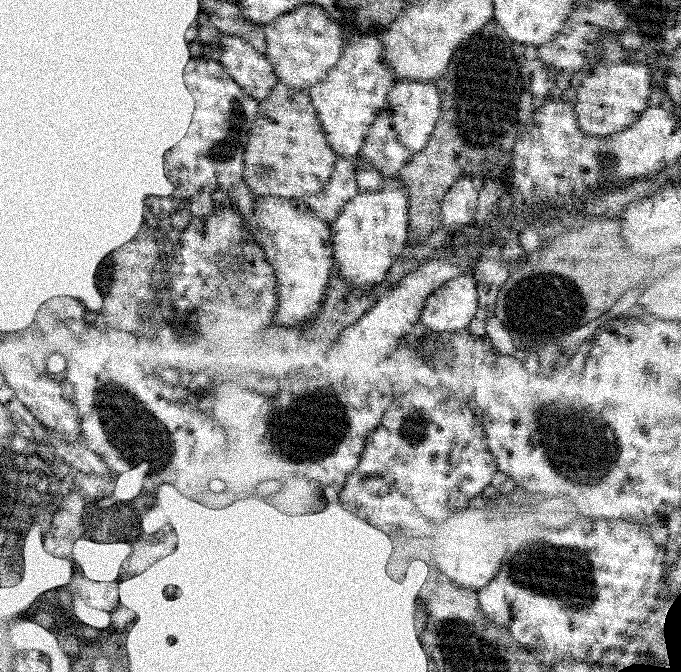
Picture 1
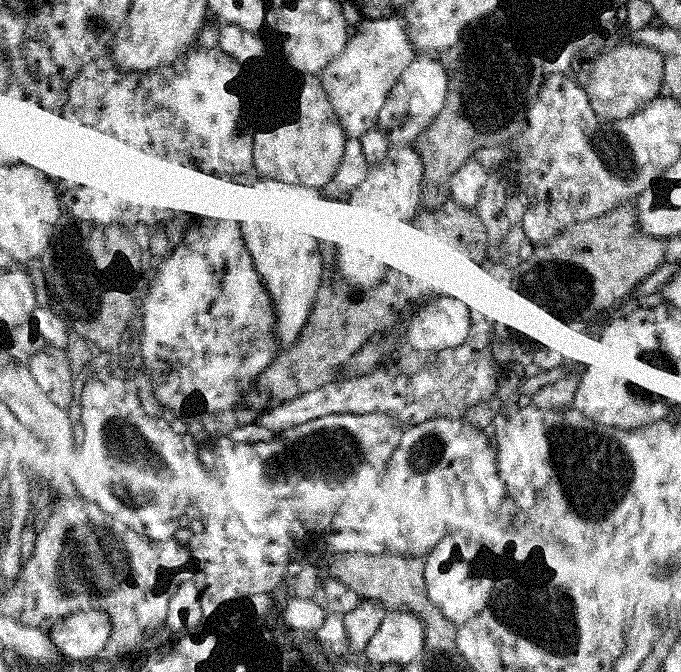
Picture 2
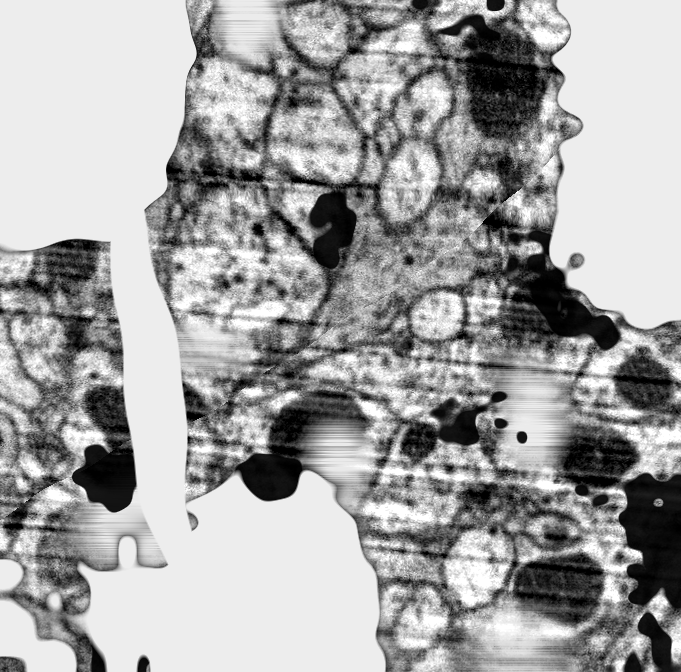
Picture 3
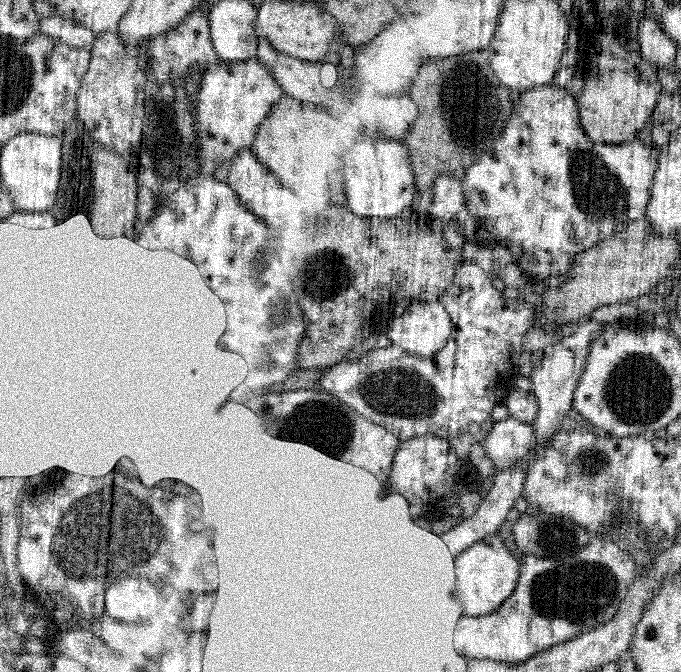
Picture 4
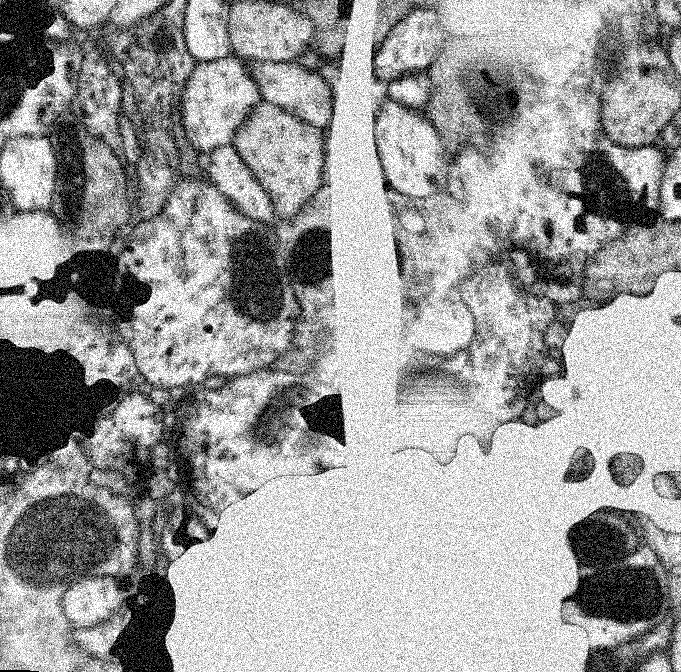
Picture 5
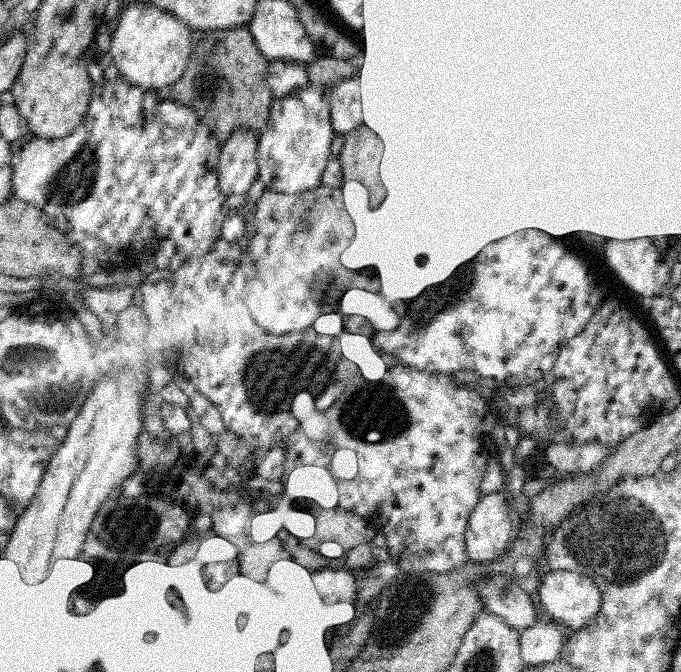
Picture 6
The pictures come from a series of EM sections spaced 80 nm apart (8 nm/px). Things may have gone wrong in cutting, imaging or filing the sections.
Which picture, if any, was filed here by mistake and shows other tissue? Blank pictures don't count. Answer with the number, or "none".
none

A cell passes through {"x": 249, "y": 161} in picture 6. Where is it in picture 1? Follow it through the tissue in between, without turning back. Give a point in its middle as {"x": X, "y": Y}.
{"x": 457, "y": 209}

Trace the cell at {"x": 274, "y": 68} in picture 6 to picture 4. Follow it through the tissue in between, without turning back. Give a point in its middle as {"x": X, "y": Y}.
{"x": 388, "y": 119}

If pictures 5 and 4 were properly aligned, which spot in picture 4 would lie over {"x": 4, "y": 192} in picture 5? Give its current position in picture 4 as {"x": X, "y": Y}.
{"x": 9, "y": 190}

